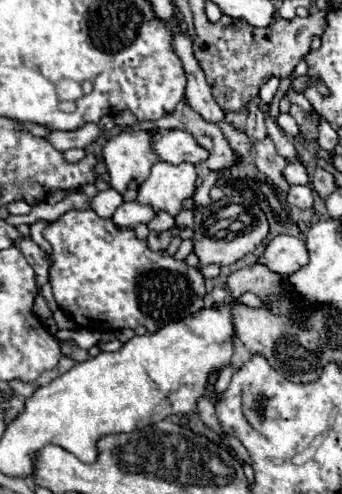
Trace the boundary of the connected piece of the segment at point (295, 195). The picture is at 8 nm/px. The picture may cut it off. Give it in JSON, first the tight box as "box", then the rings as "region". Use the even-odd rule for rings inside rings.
{"box":[287,186,313,210],"region":[[[291,186],[287,200],[297,208],[307,210],[313,206],[313,190],[309,186]]]}

